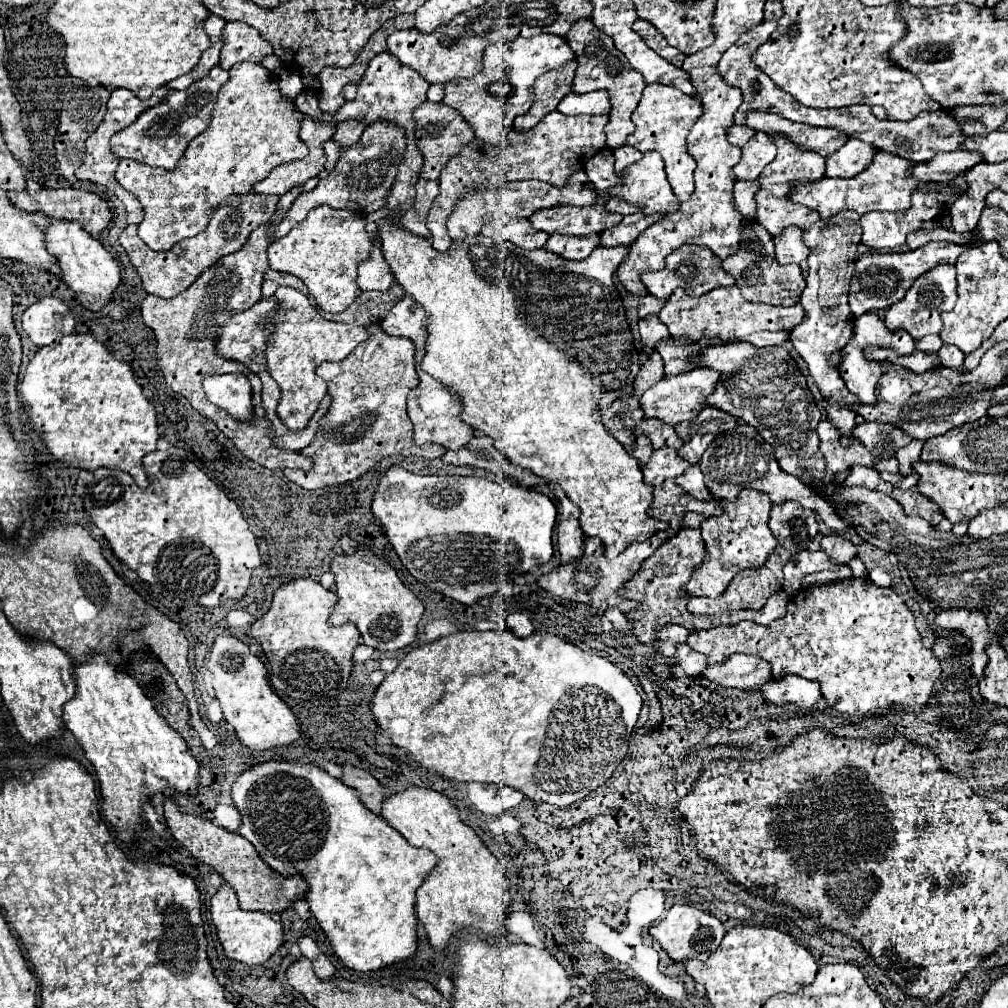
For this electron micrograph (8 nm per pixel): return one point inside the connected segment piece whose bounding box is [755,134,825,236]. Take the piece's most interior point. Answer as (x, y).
(791, 166)

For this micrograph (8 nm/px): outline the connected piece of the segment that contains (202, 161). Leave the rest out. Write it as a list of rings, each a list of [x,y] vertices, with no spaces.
[[[239,62],[229,70],[229,82],[221,88],[217,106],[213,110],[213,120],[209,128],[195,136],[189,148],[185,150],[183,158],[179,160],[179,168],[163,170],[139,164],[135,160],[123,158],[117,168],[117,182],[131,194],[135,194],[143,206],[143,222],[139,224],[139,236],[151,250],[167,250],[183,238],[191,238],[199,234],[209,218],[211,210],[225,202],[231,194],[247,194],[251,192],[253,184],[267,178],[269,172],[285,162],[301,160],[307,156],[309,148],[303,146],[299,140],[299,124],[303,122],[303,112],[297,110],[293,100],[283,100],[279,94],[279,78],[267,72],[261,64],[253,62]]]

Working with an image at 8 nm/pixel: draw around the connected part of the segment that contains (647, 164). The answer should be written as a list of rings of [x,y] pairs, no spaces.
[[[645,152],[643,158],[623,170],[621,184],[611,186],[609,196],[617,196],[627,204],[635,204],[643,214],[675,212],[679,202],[667,182],[663,160],[657,152]]]

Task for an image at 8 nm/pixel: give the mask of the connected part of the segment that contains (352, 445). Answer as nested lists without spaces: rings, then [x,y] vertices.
[[[371,322],[365,328],[369,338],[345,360],[323,362],[317,368],[317,374],[329,386],[327,394],[333,398],[333,404],[321,418],[321,428],[311,446],[301,450],[305,456],[313,458],[313,470],[285,470],[285,476],[301,488],[321,490],[357,480],[383,458],[393,454],[423,458],[441,458],[445,454],[445,448],[439,444],[413,444],[413,424],[407,416],[407,392],[417,386],[413,364],[415,346],[407,338],[385,334],[377,322]]]

